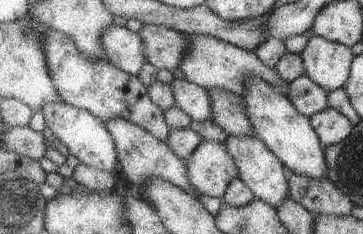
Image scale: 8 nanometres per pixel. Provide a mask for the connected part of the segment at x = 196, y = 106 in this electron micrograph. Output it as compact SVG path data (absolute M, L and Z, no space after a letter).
M174 78L169 83L169 89L173 93L175 107L179 107L193 121L212 121L211 103L207 97L207 90L187 81L185 78Z

